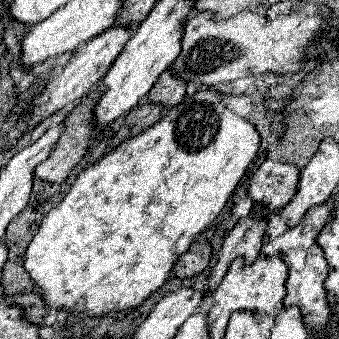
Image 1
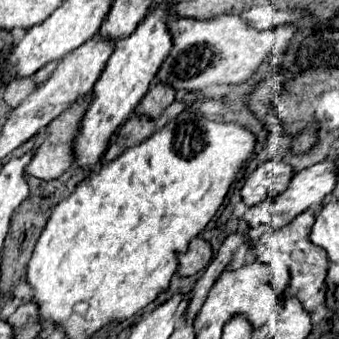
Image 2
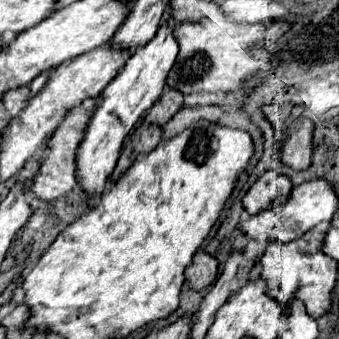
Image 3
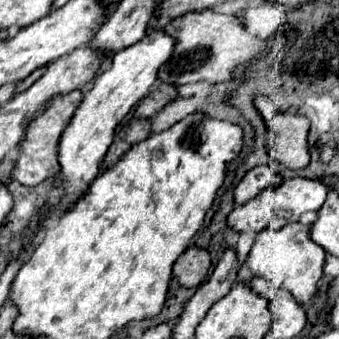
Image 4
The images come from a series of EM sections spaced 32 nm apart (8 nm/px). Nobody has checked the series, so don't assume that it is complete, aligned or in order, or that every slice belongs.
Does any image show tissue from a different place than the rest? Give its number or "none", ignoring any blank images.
none

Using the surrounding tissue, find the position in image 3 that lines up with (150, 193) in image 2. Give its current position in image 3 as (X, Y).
(158, 205)

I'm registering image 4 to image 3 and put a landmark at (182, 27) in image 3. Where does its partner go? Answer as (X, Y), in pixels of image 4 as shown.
(184, 21)

